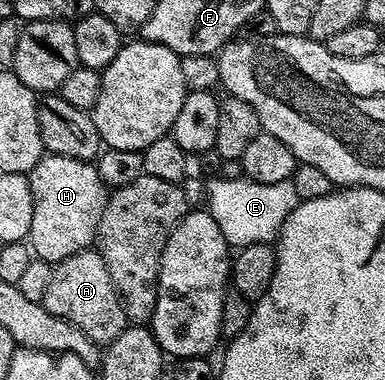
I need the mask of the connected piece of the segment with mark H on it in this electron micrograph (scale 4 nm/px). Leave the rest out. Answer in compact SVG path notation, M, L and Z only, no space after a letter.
M47 154L31 171L31 195L33 196L33 224L29 235L31 253L49 263L60 262L77 252L88 249L96 241L99 221L109 194L105 189L98 169L91 162Z

